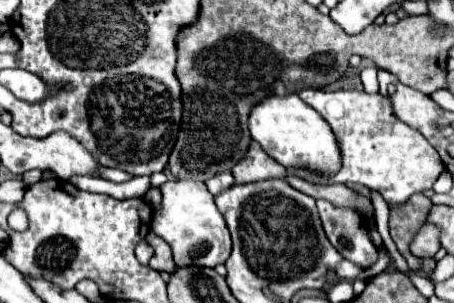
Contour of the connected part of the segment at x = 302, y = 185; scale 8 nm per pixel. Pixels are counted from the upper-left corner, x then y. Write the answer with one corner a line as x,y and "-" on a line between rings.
288,174
284,178
292,188
312,196
314,200
318,198
324,198
328,202
332,202
334,206
350,206
352,210
358,210
358,208
364,208
364,216
366,218
374,218
372,214
372,202
364,196
356,196
348,186
342,186
342,184
330,184
330,186
318,186
318,184
312,184
312,182
306,182
302,178
294,178
292,174

